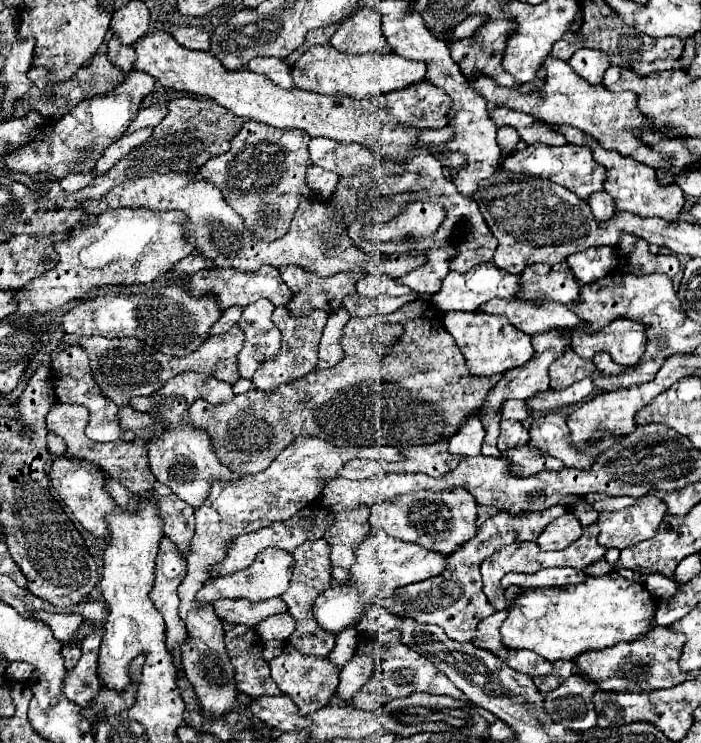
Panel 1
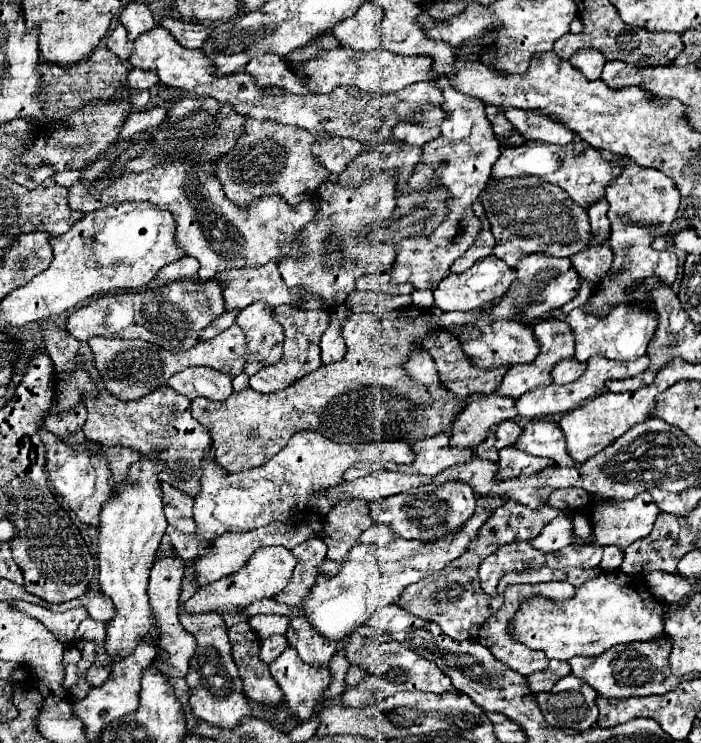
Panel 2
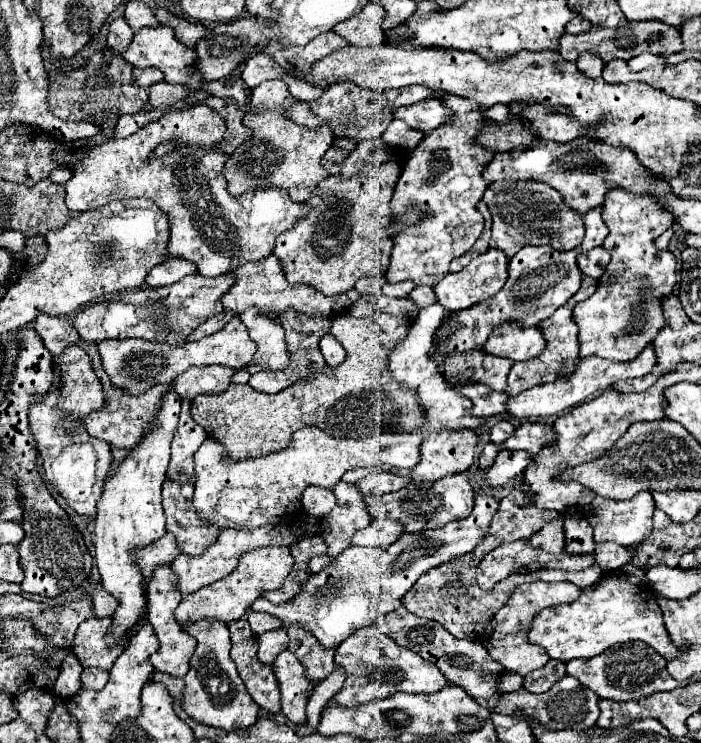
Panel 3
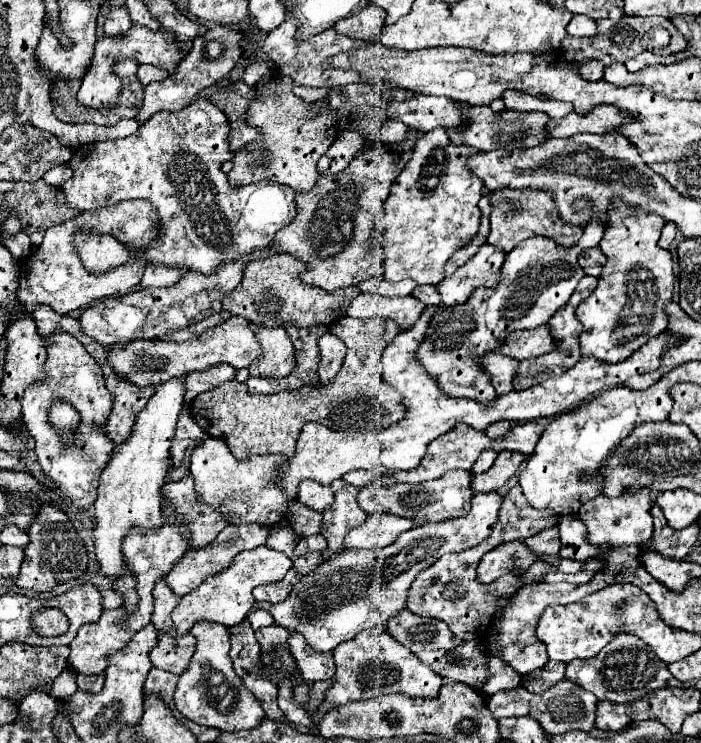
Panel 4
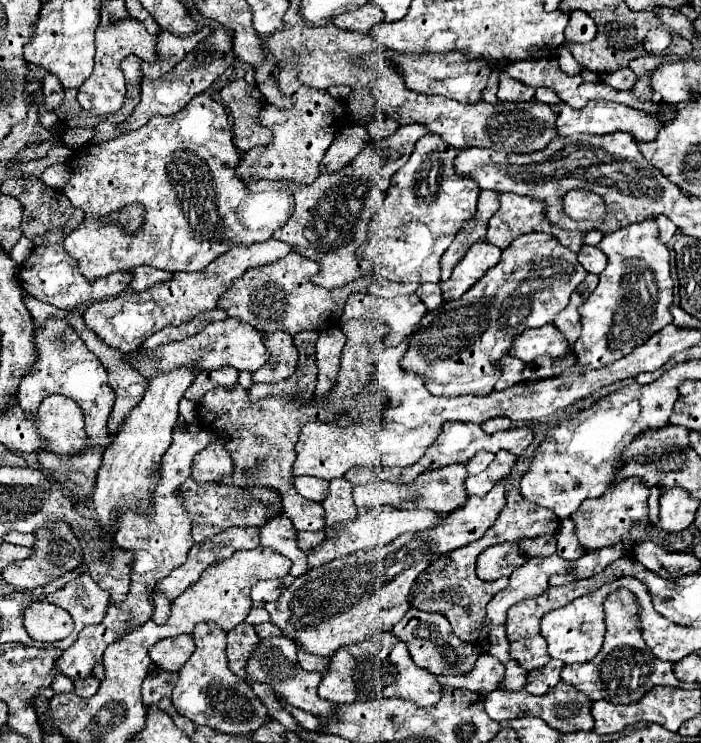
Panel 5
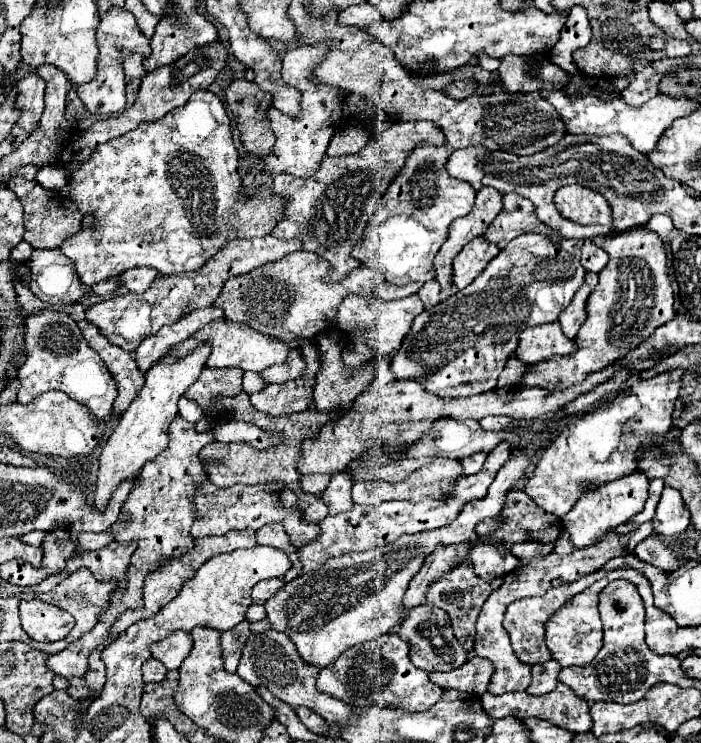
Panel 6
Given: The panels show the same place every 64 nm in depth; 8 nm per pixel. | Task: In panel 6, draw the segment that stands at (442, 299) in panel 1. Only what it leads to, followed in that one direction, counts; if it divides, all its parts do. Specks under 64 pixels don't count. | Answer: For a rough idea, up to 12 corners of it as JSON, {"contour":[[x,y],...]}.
{"contour":[[484,238],[454,260],[452,284],[464,290],[500,252]]}

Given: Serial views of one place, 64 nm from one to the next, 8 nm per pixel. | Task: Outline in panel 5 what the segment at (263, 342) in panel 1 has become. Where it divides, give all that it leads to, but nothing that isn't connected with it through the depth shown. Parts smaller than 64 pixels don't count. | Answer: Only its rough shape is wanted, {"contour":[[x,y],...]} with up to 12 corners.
{"contour":[[264,334],[270,358],[252,372],[254,382],[278,382],[293,374],[298,352],[292,336]]}

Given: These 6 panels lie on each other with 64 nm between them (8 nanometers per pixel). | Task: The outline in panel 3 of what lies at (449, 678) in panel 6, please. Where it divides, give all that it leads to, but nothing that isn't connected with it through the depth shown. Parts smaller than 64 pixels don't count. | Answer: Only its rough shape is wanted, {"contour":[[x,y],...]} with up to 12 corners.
{"contour":[[504,672],[500,686],[504,692],[522,688],[522,678]]}

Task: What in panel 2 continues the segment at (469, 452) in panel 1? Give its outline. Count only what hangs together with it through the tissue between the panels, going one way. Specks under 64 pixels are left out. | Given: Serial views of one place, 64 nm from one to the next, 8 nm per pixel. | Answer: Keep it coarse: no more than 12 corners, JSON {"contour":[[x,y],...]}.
{"contour":[[472,396],[450,446],[476,450],[494,424],[512,420],[514,398]]}

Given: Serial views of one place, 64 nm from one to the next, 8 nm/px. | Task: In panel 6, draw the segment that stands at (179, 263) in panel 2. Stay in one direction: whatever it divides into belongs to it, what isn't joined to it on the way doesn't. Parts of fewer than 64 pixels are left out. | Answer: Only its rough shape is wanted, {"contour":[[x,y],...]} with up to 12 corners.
{"contour":[[132,268],[122,274],[130,292],[146,292],[156,276],[152,268]]}

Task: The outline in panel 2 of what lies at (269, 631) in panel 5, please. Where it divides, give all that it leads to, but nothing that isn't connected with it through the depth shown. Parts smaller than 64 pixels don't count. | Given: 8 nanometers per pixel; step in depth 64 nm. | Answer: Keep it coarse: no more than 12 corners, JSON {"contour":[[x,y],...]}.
{"contour":[[270,636],[262,640],[260,658],[274,662],[288,640],[284,636]]}

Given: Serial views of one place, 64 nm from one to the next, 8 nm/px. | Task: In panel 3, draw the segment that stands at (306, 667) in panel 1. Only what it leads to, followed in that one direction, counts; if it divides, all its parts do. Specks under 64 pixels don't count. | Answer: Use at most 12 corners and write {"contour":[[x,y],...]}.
{"contour":[[290,650],[274,660],[284,716],[306,724],[316,682]]}

